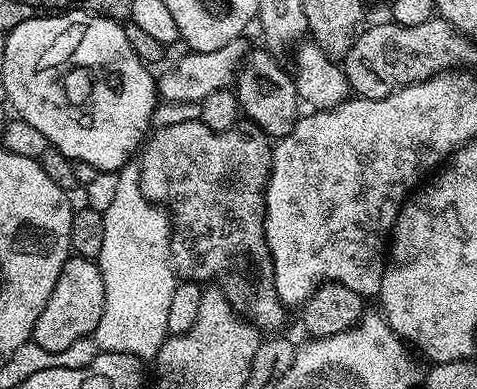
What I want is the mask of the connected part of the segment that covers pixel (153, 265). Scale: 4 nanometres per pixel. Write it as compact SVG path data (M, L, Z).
M130 162L121 167L117 173L119 182L111 206L103 213L103 250L99 257L99 267L103 278L105 301L103 302L103 318L99 318L99 326L93 331L93 341L102 352L130 352L143 362L156 357L169 336L167 330L167 309L171 303L171 294L175 294L175 286L179 282L173 271L173 263L169 257L169 243L173 226L168 211L162 205L155 204L143 194L141 189L141 165Z

